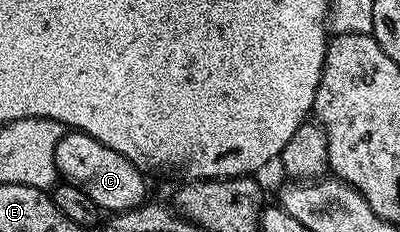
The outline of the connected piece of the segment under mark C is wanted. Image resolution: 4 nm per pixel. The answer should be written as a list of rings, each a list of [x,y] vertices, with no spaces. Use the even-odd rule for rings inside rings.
[[[64,131],[61,142],[57,142],[55,170],[66,183],[85,190],[85,194],[89,194],[89,198],[93,198],[93,202],[107,214],[139,208],[148,199],[148,177],[133,166],[129,158],[117,154],[117,150],[109,150],[109,146],[84,132]]]

